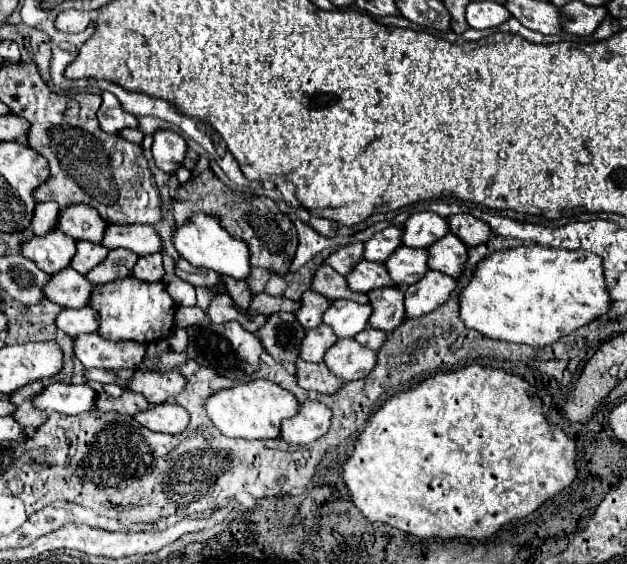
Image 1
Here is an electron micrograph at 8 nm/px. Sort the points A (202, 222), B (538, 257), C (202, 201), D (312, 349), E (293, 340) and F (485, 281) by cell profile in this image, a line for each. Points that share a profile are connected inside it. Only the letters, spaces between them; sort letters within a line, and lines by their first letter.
A
B F
C
D
E

